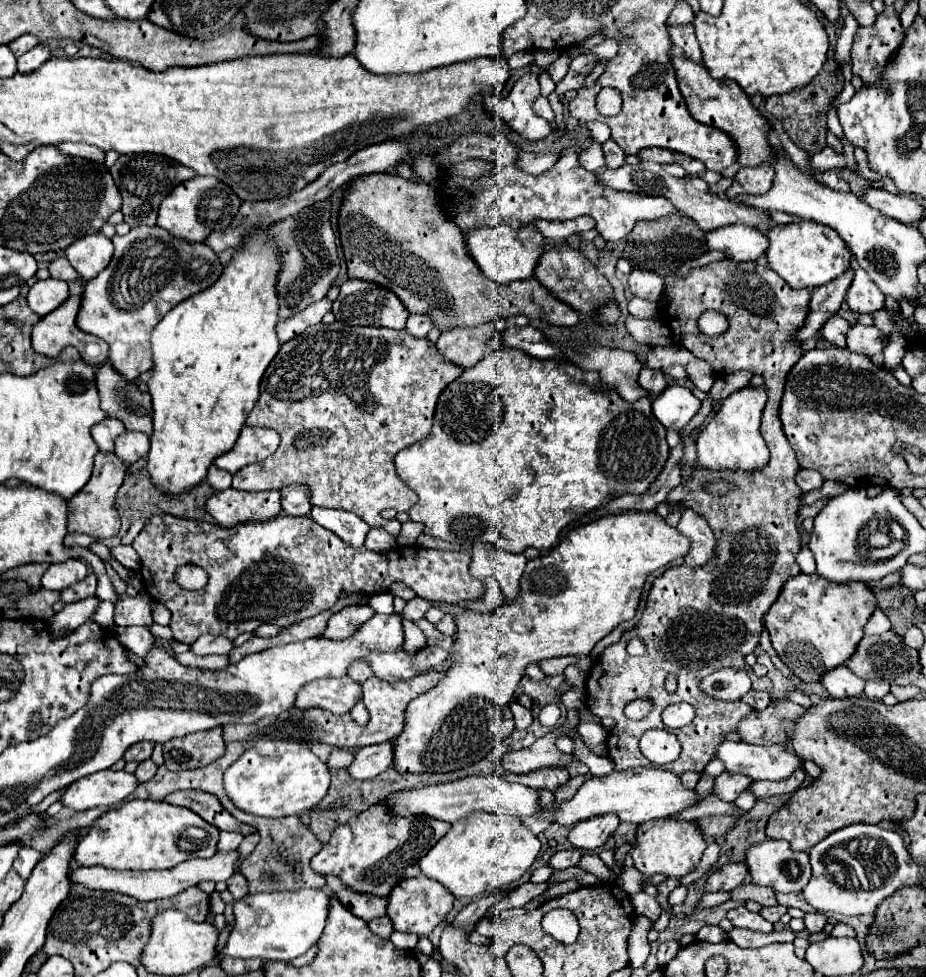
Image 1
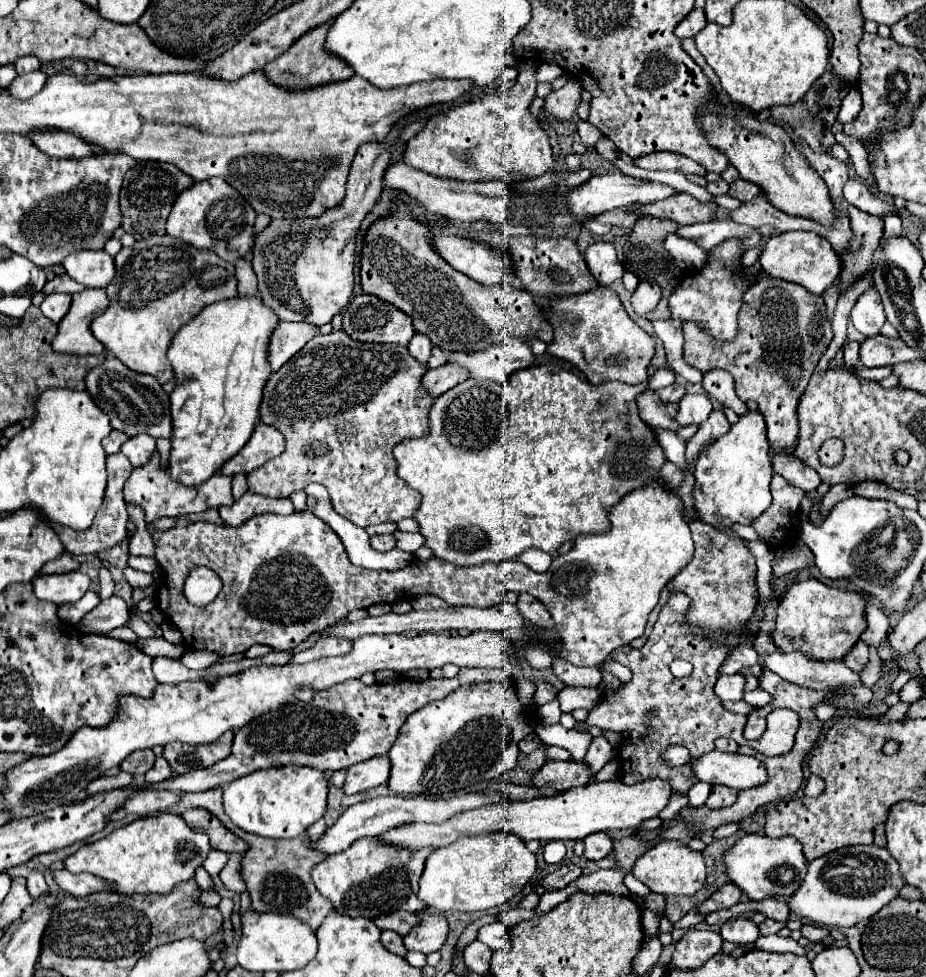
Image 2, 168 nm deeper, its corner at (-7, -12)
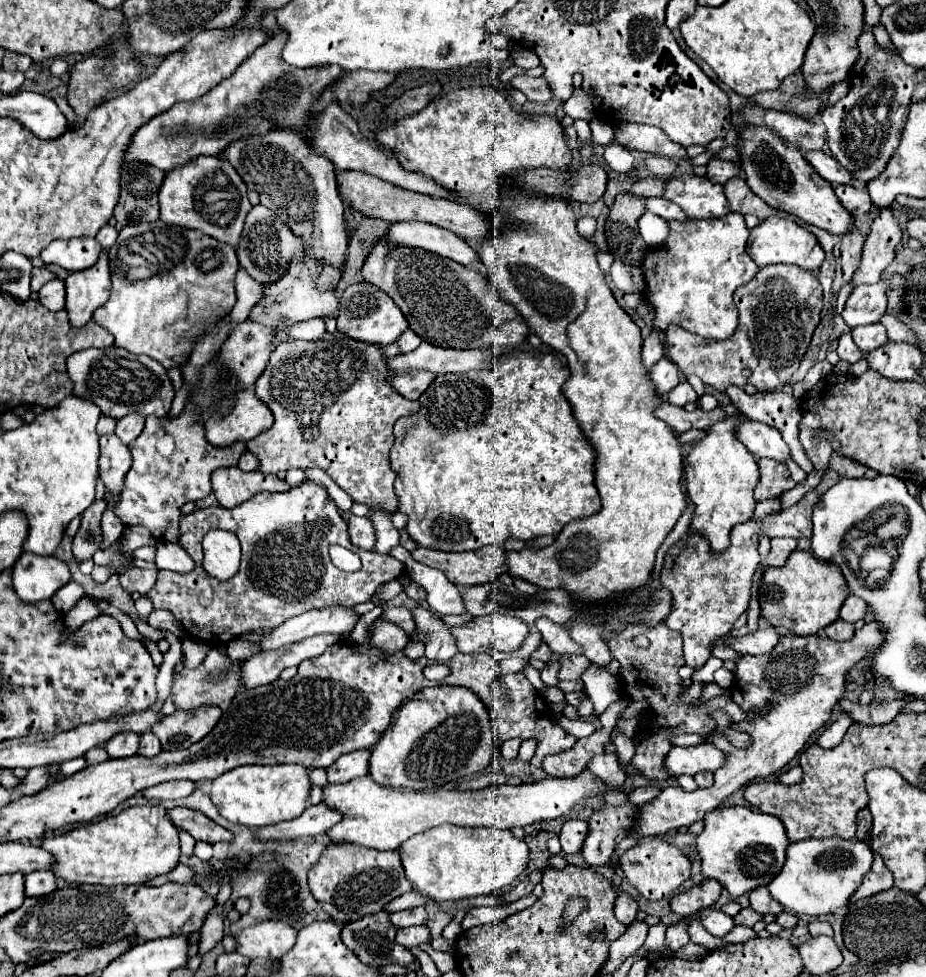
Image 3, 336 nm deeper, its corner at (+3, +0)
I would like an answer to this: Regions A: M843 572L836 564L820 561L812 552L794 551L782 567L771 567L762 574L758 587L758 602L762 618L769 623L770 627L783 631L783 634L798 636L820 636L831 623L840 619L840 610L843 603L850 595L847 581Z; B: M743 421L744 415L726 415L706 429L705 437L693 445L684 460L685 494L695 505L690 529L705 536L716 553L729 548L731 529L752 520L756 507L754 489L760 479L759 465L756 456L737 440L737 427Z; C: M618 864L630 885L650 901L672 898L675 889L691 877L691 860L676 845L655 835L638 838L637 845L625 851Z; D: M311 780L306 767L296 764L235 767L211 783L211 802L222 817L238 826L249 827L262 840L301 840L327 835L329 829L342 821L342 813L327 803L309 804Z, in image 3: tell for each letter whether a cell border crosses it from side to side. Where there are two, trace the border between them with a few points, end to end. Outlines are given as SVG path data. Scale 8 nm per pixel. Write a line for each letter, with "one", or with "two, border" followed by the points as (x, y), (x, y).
A: one
B: one
C: one
D: two, border (309, 804), (294, 818), (271, 825), (260, 826), (255, 830)

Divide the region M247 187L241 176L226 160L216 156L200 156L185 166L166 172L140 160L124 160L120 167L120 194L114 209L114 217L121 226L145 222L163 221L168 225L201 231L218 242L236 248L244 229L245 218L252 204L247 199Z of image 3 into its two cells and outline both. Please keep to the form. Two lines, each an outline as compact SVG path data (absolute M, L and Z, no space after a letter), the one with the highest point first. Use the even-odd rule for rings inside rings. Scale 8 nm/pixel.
M200 156L185 166L167 172L158 194L159 220L168 225L201 231L218 242L236 248L252 204L241 176L226 160L216 156Z
M124 160L120 167L120 194L114 217L121 226L159 220L158 194L166 171L140 160Z

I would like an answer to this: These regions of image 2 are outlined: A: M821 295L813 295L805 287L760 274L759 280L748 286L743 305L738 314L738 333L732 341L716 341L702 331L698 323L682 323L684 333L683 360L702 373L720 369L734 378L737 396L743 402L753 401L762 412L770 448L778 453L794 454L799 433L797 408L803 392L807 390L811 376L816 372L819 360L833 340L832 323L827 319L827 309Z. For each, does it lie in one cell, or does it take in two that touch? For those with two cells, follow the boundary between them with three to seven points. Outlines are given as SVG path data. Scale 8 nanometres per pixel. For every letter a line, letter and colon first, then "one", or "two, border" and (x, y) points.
A: one

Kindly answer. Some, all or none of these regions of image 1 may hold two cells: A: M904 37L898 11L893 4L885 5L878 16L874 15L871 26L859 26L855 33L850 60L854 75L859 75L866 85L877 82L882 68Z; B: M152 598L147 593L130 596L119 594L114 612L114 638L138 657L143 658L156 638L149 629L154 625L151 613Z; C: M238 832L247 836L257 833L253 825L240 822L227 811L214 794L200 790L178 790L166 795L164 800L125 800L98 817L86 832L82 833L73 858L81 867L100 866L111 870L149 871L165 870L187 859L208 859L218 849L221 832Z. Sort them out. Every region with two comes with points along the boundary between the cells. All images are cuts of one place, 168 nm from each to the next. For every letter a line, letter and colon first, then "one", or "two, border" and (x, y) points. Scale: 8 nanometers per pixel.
A: one
B: two, border (116, 626), (139, 625), (145, 626), (148, 629)
C: two, border (163, 800), (170, 804), (189, 808), (221, 831)

